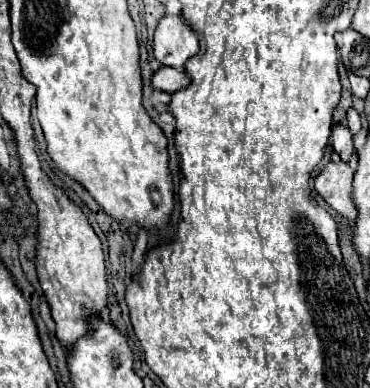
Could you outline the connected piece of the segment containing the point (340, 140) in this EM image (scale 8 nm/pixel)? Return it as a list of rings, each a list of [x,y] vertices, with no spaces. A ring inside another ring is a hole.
[[[336,125],[332,129],[332,147],[334,151],[340,155],[342,161],[350,161],[352,153],[354,153],[354,147],[352,147],[352,133],[344,127],[344,125]]]

